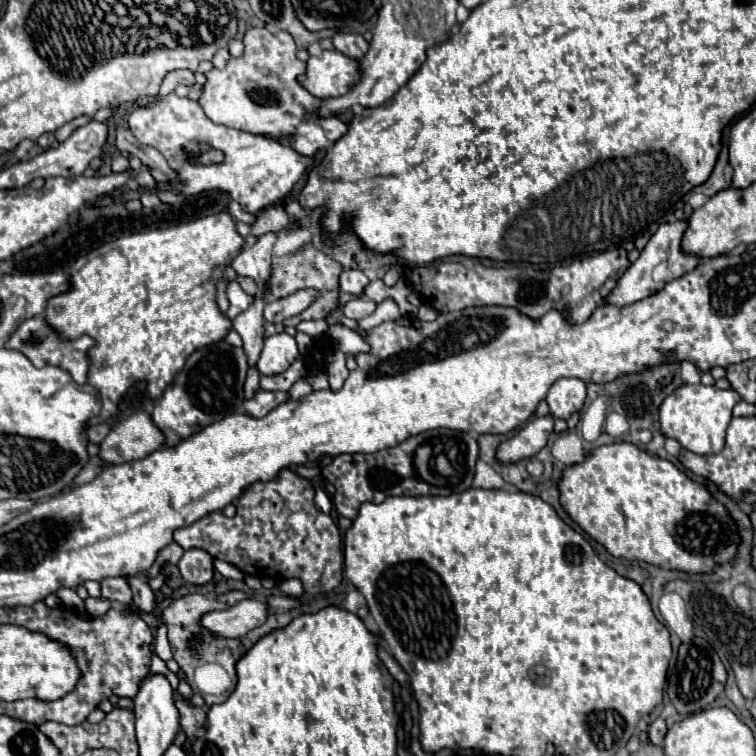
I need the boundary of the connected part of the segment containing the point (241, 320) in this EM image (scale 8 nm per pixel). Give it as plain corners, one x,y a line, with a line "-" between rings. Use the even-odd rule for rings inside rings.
255,298
255,302
251,304
251,308
243,314
239,314
233,322
233,328
239,332
239,336
243,338
243,348
247,352
249,358
249,366
255,366
255,362
259,360
261,348
263,348
263,306
265,302

